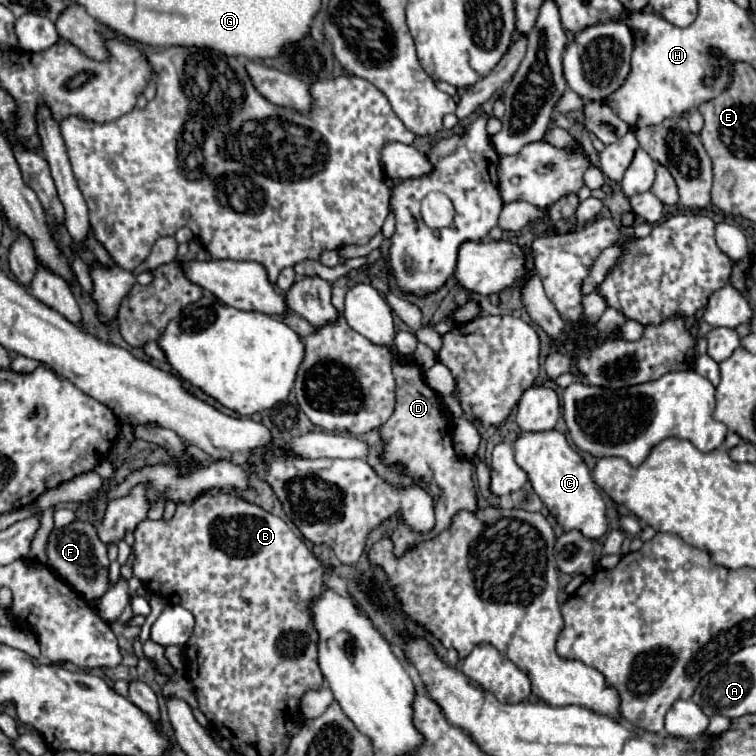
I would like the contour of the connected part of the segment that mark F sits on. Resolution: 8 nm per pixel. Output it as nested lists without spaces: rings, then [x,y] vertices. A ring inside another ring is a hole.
[[[72,522],[62,530],[52,530],[48,538],[48,568],[52,568],[70,588],[74,588],[86,602],[96,602],[100,600],[108,588],[110,588],[110,578],[108,578],[108,548],[100,542],[96,528],[90,522]]]

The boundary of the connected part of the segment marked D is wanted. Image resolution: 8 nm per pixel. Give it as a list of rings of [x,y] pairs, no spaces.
[[[394,360],[394,378],[396,378],[396,410],[394,414],[380,426],[380,440],[382,440],[382,462],[386,466],[392,466],[392,458],[398,460],[398,454],[402,450],[414,450],[414,446],[422,448],[422,454],[430,466],[432,480],[438,486],[440,494],[434,494],[436,506],[436,526],[430,532],[414,532],[410,530],[402,520],[392,532],[394,552],[396,556],[402,556],[404,550],[420,540],[432,538],[448,528],[452,516],[458,510],[476,510],[476,488],[472,482],[472,468],[474,464],[456,454],[454,442],[452,442],[452,420],[442,410],[442,398],[424,382],[422,370],[416,364],[408,364],[404,360]]]

